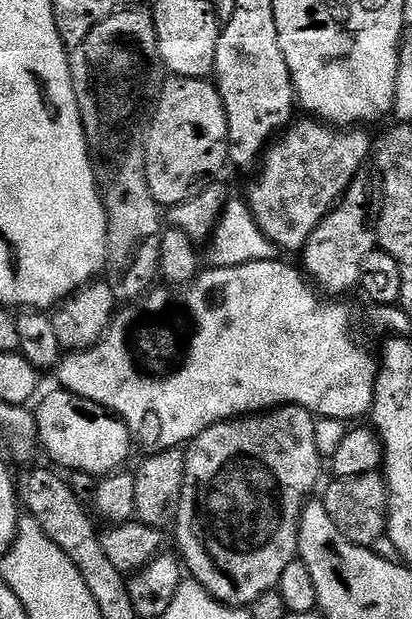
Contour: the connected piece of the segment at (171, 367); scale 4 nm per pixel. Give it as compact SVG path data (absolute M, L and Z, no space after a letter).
M273 259L272 261L256 261L239 267L210 267L199 273L191 283L185 284L181 289L162 285L162 288L159 286L151 290L145 297L123 306L126 308L123 311L121 308L115 314L113 323L106 331L105 339L101 339L96 346L90 347L87 351L67 354L59 362L56 368L58 379L62 382L59 384L65 390L71 391L73 395L79 395L88 401L96 401L96 405L100 405L105 411L119 416L126 428L130 430L133 442L137 446L139 443L140 446L147 447L145 450L150 453L181 448L214 423L249 417L255 413L265 413L280 407L303 407L305 411L311 411L315 417L343 421L358 419L361 415L369 416L376 398L374 387L378 383L379 360L375 356L374 359L370 356L368 348L358 344L358 339L354 336L354 323L350 320L350 311L342 304L342 301L323 297L311 286L307 276L297 266L289 267L282 262Z

